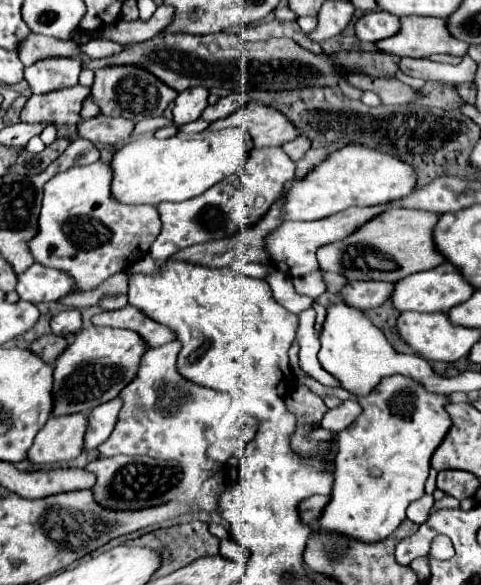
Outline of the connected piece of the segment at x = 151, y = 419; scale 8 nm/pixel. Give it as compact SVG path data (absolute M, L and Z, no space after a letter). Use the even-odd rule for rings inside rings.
M173 340L165 346L149 348L141 360L141 370L137 378L121 390L121 400L125 406L121 408L119 422L109 436L107 442L99 446L101 456L117 456L117 454L131 454L131 456L151 456L151 458L163 458L163 460L179 460L179 462L193 462L193 464L207 464L207 448L215 440L215 426L219 424L221 416L227 412L231 400L229 394L223 394L219 390L211 390L199 384L193 384L191 380L183 378L177 372L177 354L181 350L181 342Z

